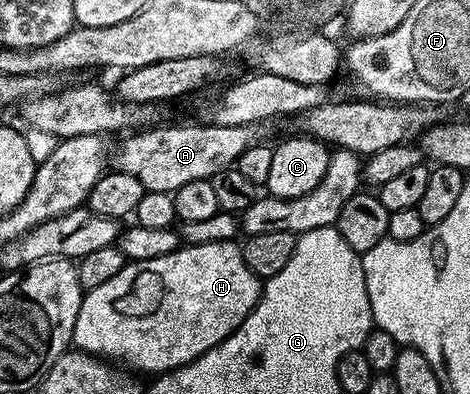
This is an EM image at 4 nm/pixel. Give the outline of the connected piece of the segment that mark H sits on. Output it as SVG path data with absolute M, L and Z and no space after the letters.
M218 241L210 245L194 245L193 243L181 245L174 253L166 253L166 257L154 257L150 261L138 261L137 263L125 262L122 270L114 277L110 277L110 281L106 281L106 285L98 285L98 289L87 292L78 309L78 321L74 321L72 343L88 355L99 355L105 360L116 365L123 365L133 372L145 371L148 375L162 374L161 376L163 376L165 373L177 371L179 367L185 367L190 361L194 361L202 353L214 349L214 345L218 345L226 337L230 337L230 333L234 333L234 329L238 329L238 325L242 325L242 321L246 321L246 317L258 305L261 290L262 280L250 269L250 265L246 265L244 252L239 242Z

